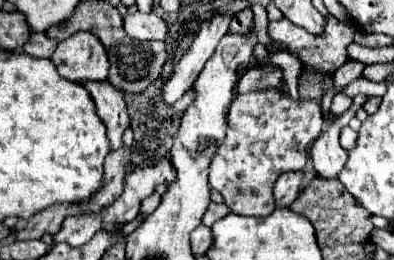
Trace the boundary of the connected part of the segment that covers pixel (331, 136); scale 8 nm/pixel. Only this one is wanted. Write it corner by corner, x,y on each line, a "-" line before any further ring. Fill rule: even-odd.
358,94
352,102
351,107
340,117
332,119
326,129
320,133
320,137
314,141
312,149
310,149
310,155
312,155
312,161
314,161
314,167
316,171
320,173
320,177
326,177
326,179
334,179
346,159
348,159
348,153
340,147
338,143
338,135
340,135
340,129
344,125
348,125
348,121
354,117
352,111
358,111
364,103
367,101
368,97
364,94

